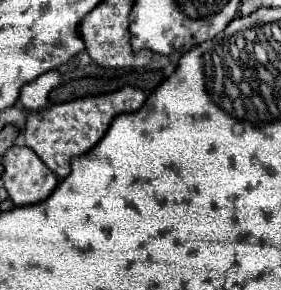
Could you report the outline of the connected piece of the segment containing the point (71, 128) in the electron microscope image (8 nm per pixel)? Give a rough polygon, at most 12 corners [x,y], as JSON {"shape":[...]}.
{"shape":[[139,88],[85,96],[27,116],[25,144],[59,176],[115,116]]}

